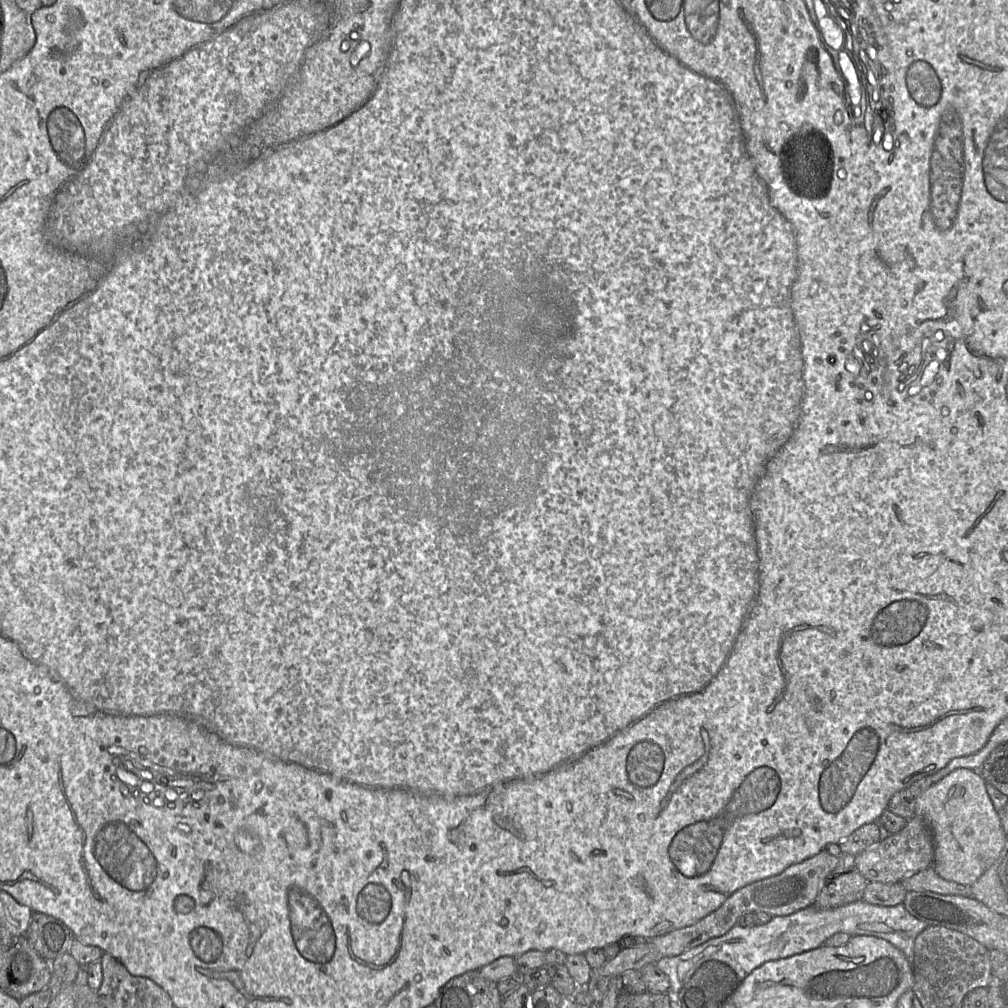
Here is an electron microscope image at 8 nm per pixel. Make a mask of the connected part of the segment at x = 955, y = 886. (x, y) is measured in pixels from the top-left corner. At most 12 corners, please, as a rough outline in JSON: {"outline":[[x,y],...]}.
{"outline":[[933,867],[902,880],[908,892],[971,896],[971,886],[943,879]]}

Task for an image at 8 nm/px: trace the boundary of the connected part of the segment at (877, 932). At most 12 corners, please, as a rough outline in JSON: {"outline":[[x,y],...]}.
{"outline":[[903,903],[810,905],[735,925],[655,964],[676,995],[703,961],[744,980],[838,932],[874,936],[912,962],[928,927]]}

